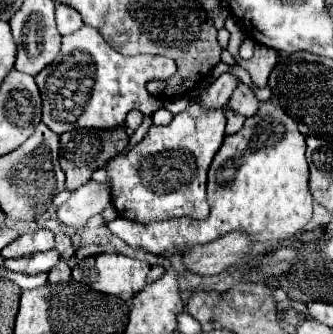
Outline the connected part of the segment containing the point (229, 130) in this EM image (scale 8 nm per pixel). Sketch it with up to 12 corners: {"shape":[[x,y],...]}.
{"shape":[[228,111],[226,135],[238,133],[244,127],[244,117]]}

